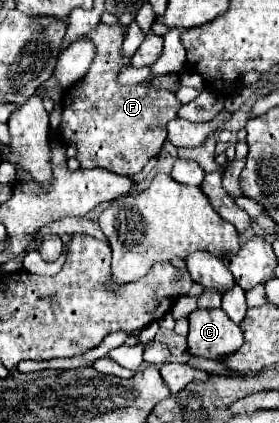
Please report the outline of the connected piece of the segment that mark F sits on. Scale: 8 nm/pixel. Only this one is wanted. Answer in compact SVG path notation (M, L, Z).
M101 23L85 35L95 43L97 55L83 83L77 85L77 89L67 89L63 95L63 121L59 135L63 143L77 145L77 159L83 169L99 167L119 175L135 175L161 151L167 137L167 121L177 117L181 103L171 91L161 91L143 83L135 87L123 87L117 83L117 73L129 65L129 59L123 61L121 57L123 33L125 29L121 25L109 27Z

